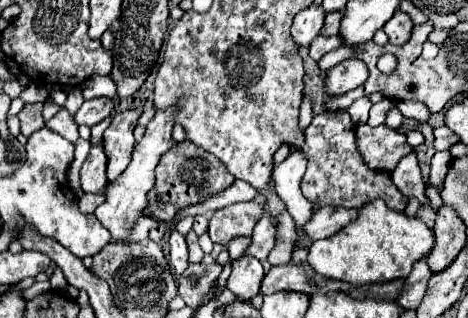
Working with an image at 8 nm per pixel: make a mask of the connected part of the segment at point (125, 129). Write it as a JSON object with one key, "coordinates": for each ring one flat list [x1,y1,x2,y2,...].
{"coordinates":[[131,108,125,112,115,112,109,128,103,132,103,148,107,154,107,178,113,182,131,162,131,152,135,148,133,128,137,126,143,108]]}

